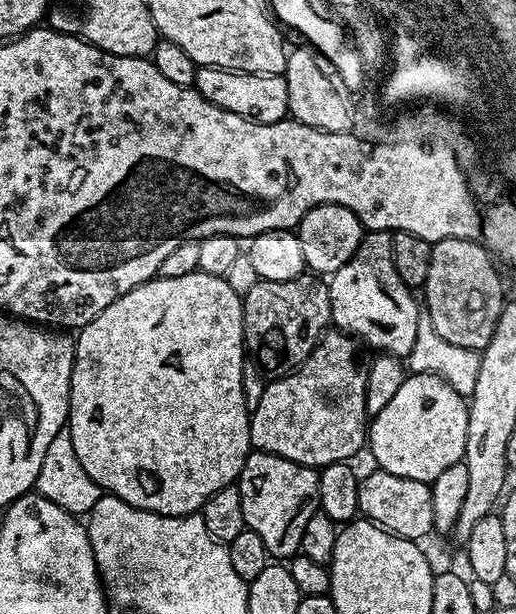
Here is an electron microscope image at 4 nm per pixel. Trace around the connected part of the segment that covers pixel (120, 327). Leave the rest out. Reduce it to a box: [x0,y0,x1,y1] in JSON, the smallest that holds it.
[66,270,253,518]

